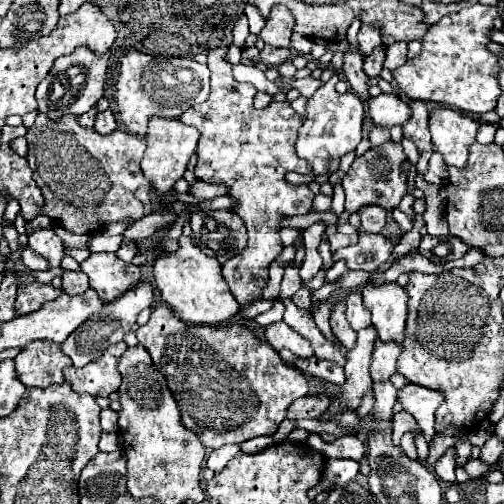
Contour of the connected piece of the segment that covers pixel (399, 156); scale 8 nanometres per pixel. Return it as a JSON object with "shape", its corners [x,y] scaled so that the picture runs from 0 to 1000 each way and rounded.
{"shape":[[[764,282],[748,294],[732,294],[720,310],[708,310],[696,325],[688,349],[681,353],[681,377],[685,377],[685,417],[702,423],[744,405],[764,417],[780,417],[792,409],[796,393],[808,385],[808,345],[796,337],[796,325],[808,317],[796,282]]]}

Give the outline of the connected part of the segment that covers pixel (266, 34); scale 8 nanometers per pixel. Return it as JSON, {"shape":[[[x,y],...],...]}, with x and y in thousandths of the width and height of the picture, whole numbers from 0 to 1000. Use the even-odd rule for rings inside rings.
{"shape":[[[546,12],[534,24],[534,36],[518,60],[518,75],[526,87],[573,95],[573,75],[581,67],[581,28],[565,12]]]}

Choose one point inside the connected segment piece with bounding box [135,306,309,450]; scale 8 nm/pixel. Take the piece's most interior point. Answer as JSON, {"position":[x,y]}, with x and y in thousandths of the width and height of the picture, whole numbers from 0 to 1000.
{"position":[456,768]}

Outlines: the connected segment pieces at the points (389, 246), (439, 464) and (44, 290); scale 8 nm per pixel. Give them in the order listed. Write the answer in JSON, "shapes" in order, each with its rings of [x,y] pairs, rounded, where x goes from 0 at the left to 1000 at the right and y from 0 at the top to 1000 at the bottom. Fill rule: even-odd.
{"shapes":[[[[716,464],[712,480],[704,488],[673,492],[661,504],[661,520],[685,516],[692,536],[744,540],[748,528],[768,520],[780,492],[784,492],[784,484],[776,480],[776,472],[764,472],[756,464]]],[[[891,889],[863,921],[859,921],[859,937],[871,952],[879,952],[883,960],[903,960],[903,905],[899,905],[899,889]]],[[[62,560],[62,563],[42,563],[34,571],[34,595],[30,595],[30,615],[38,627],[58,623],[77,615],[89,599],[101,599],[105,591],[121,587],[125,575],[105,571],[101,563],[77,563],[77,560]]]]}

